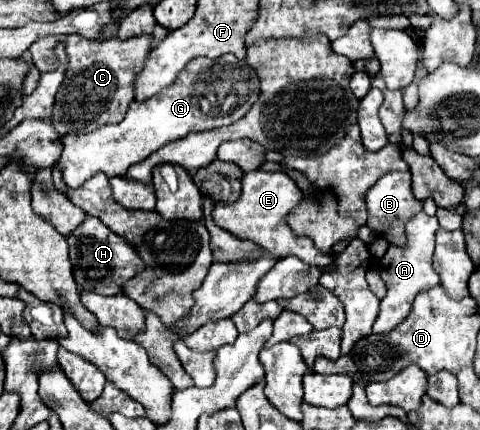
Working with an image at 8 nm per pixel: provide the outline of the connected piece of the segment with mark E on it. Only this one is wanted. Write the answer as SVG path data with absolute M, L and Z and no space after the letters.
M257 169L243 177L243 191L235 203L231 203L231 205L219 203L213 209L213 221L221 229L229 231L231 235L235 235L239 239L249 239L249 241L261 245L265 251L269 251L277 259L293 255L293 257L299 257L301 261L305 261L307 265L325 267L333 261L333 255L327 255L327 253L321 253L319 249L315 249L315 243L309 237L295 235L287 223L287 215L301 203L301 199L303 199L303 193L289 175L285 175L281 171Z

